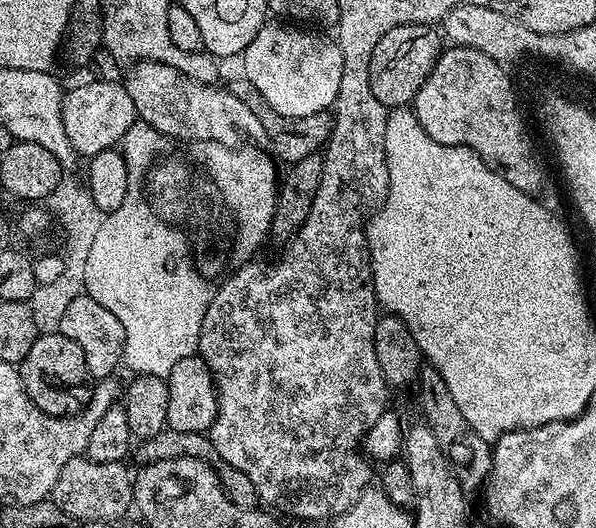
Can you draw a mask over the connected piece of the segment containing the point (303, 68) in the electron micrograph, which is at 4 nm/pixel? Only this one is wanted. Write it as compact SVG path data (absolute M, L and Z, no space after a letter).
M267 21L262 24L260 33L252 37L240 56L244 77L256 85L260 97L276 109L285 119L312 117L321 111L329 112L340 93L340 77L344 73L344 57L333 38L325 39L322 35L313 35L313 30L303 29L298 25L287 25L282 21Z

